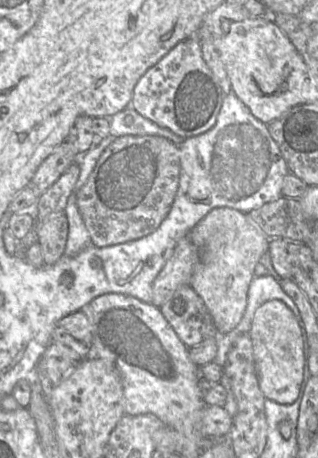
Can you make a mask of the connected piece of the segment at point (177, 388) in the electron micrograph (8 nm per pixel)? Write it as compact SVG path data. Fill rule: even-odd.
M107 293L93 299L83 311L91 325L92 344L88 358L107 361L123 386L124 412L127 415L153 414L167 427L174 429L192 442L200 442L202 413L207 406L204 391L197 380L198 366L190 357L189 348L181 341L172 326L152 303L120 293Z

